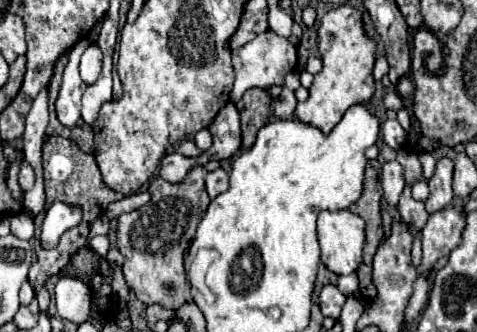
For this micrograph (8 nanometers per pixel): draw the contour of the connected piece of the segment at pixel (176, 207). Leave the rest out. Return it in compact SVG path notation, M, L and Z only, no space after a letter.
M196 166L190 170L188 178L180 184L170 184L170 182L164 182L162 178L156 178L150 184L152 200L134 212L126 212L118 216L116 234L118 234L118 250L124 256L122 274L126 284L132 290L140 288L140 294L142 294L142 288L152 288L152 304L160 304L170 310L176 310L180 304L190 300L190 284L184 272L184 250L190 246L196 226L206 214L210 204L210 196L206 194L206 188L204 188L204 176L206 176L206 170L202 166Z

